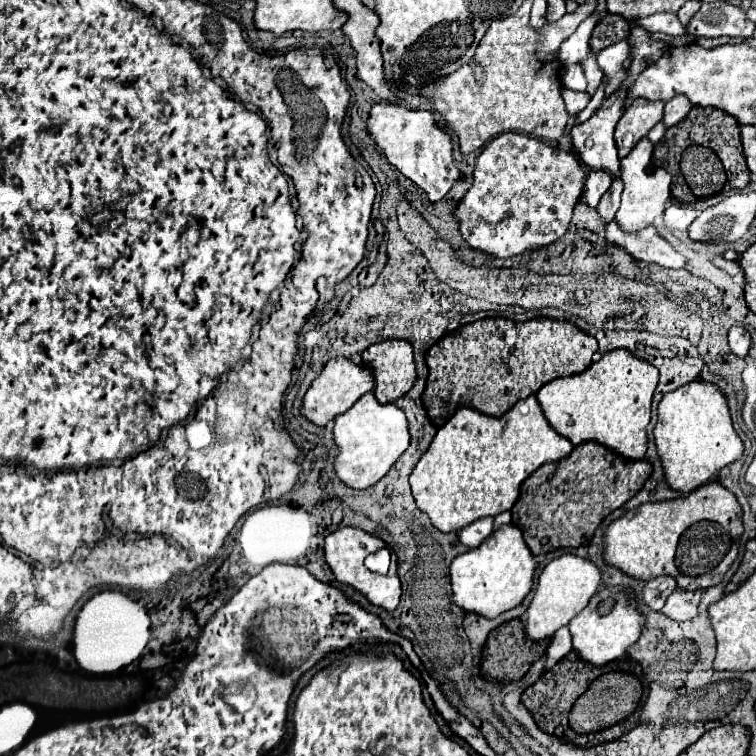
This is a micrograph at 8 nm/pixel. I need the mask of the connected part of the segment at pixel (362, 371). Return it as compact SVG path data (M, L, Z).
M345 357L331 359L331 361L327 361L321 375L311 383L309 391L305 393L303 403L301 403L301 415L307 421L323 427L325 423L335 419L337 415L341 415L343 411L351 409L353 403L357 399L361 399L365 393L373 391L373 385L375 385L373 373L365 365L355 365L351 359L345 359Z

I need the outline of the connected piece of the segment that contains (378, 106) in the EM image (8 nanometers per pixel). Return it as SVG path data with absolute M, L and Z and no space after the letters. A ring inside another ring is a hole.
M379 101L369 111L367 133L371 135L377 151L407 179L411 179L419 189L423 189L431 203L439 201L461 177L461 171L453 163L453 141L435 123L431 111L413 111L393 105L389 101Z

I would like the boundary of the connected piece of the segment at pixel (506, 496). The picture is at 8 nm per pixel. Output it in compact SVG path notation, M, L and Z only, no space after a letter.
M535 395L519 401L513 409L509 409L503 417L497 419L477 413L475 409L463 407L437 431L429 449L423 453L423 457L411 471L409 483L417 507L429 515L431 523L439 531L451 533L471 525L477 519L495 517L503 511L509 511L519 497L521 483L543 463L553 463L567 457L571 449L573 445L567 443L565 437L559 437L545 421Z

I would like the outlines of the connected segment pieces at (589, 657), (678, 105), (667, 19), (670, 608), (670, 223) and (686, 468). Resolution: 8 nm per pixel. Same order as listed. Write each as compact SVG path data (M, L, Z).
M619 587L601 589L589 601L589 605L571 619L569 631L573 637L573 651L589 665L601 667L609 661L625 657L625 651L639 639L643 629L643 615L635 609L633 593Z
M673 97L667 105L665 105L665 113L663 113L663 123L665 127L673 127L679 121L683 121L687 117L687 113L691 111L691 107L687 105L685 97Z
M657 13L651 17L637 19L637 23L643 29L651 29L651 33L665 33L669 37L683 37L685 35L685 27L677 19L675 13Z
M675 589L669 597L667 603L663 605L661 613L671 617L673 621L687 621L691 617L697 615L697 607L701 601L703 591L683 591L683 589Z
M671 205L665 209L663 213L663 223L669 229L677 229L677 231L685 231L693 217L697 217L697 211L691 207L679 207L679 205Z
M699 379L663 395L653 435L667 485L685 495L707 483L719 469L737 461L743 453L725 395L713 383Z

